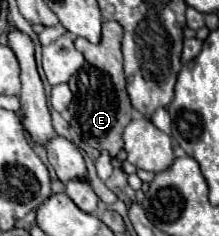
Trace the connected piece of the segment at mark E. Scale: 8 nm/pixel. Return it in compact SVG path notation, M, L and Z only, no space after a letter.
M116 21L102 23L102 39L96 45L86 41L84 37L78 37L76 49L84 55L86 67L82 67L78 73L74 73L74 77L68 81L68 85L74 93L70 111L72 111L72 117L80 125L82 141L90 147L108 151L110 159L116 159L116 155L120 153L120 149L124 145L124 141L122 141L124 125L128 125L128 121L132 121L132 113L134 113L128 93L126 93L120 41L122 41L122 27Z

